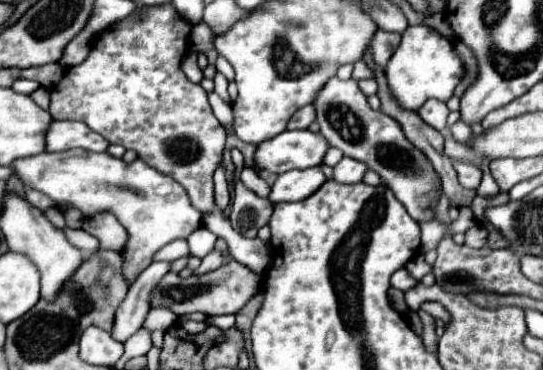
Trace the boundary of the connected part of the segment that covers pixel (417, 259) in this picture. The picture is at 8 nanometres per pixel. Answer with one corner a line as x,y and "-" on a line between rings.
418,252
404,268
406,268
408,274
410,274
412,278
416,278
416,280
422,280
424,274
432,272
432,266
428,266
428,264
424,262
424,254
422,254
422,252

